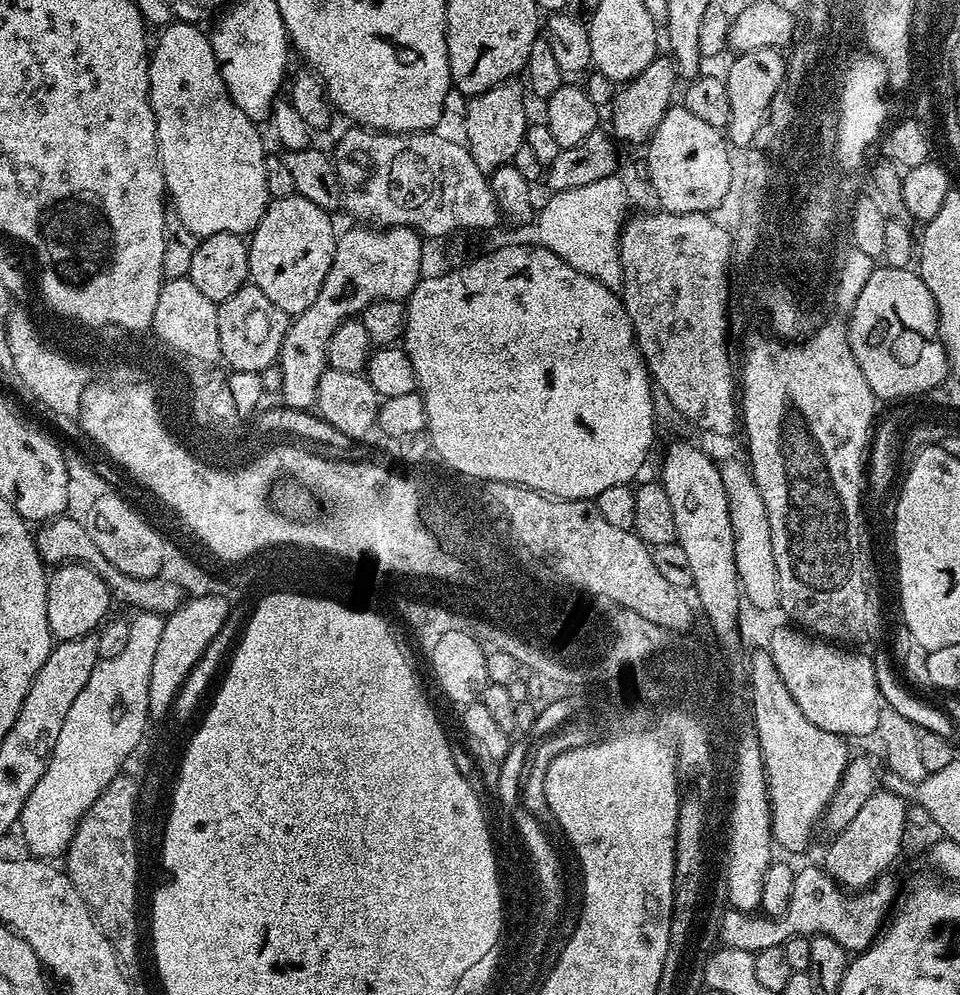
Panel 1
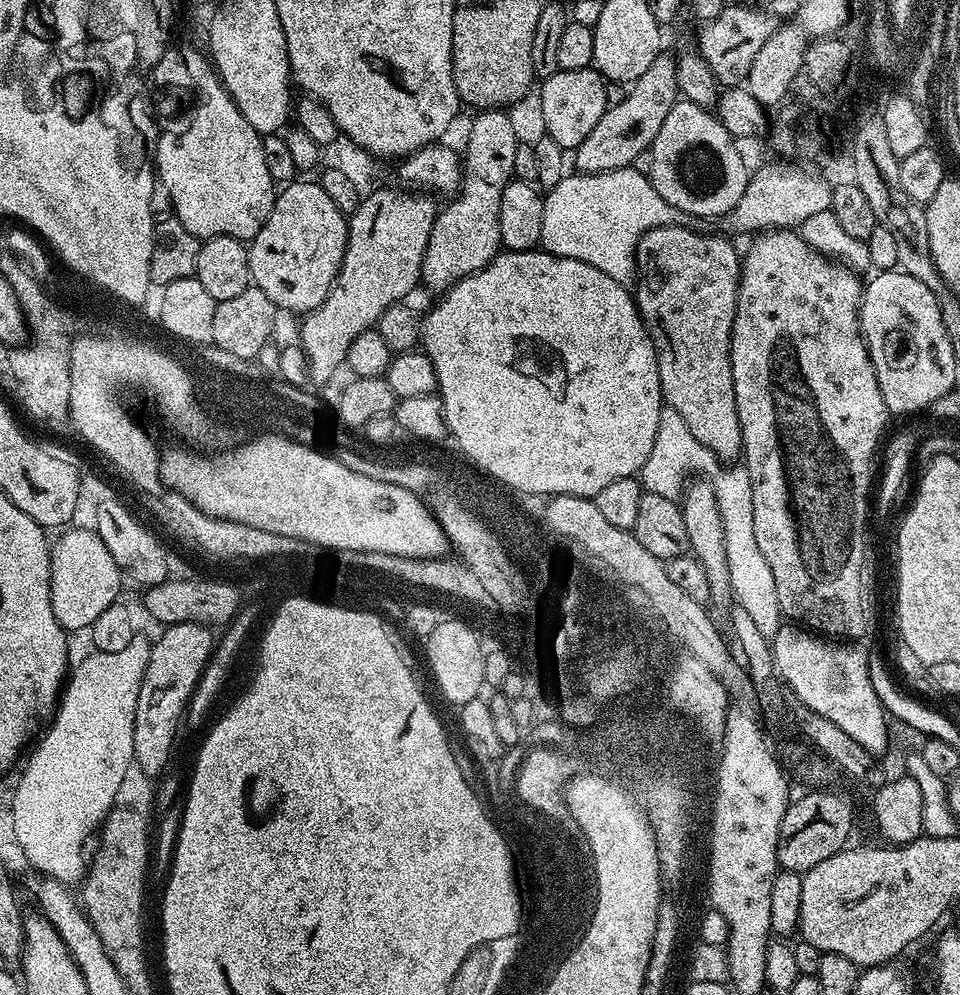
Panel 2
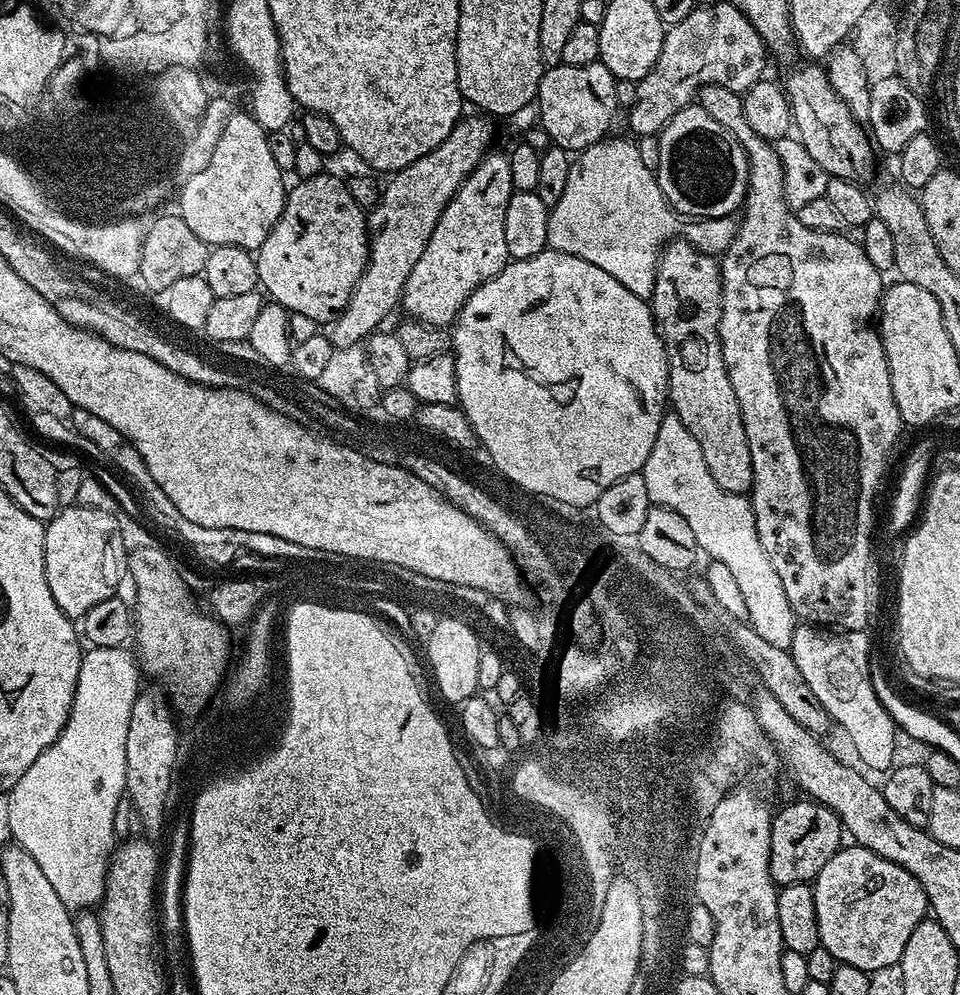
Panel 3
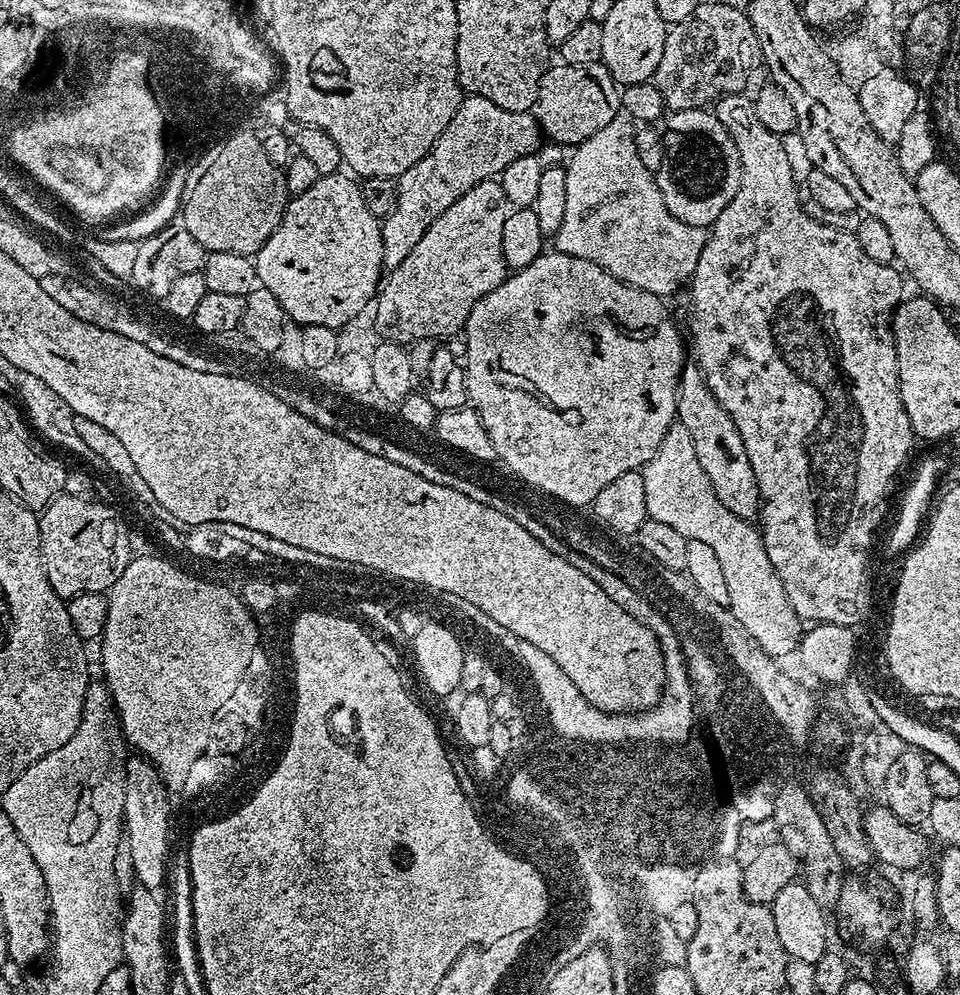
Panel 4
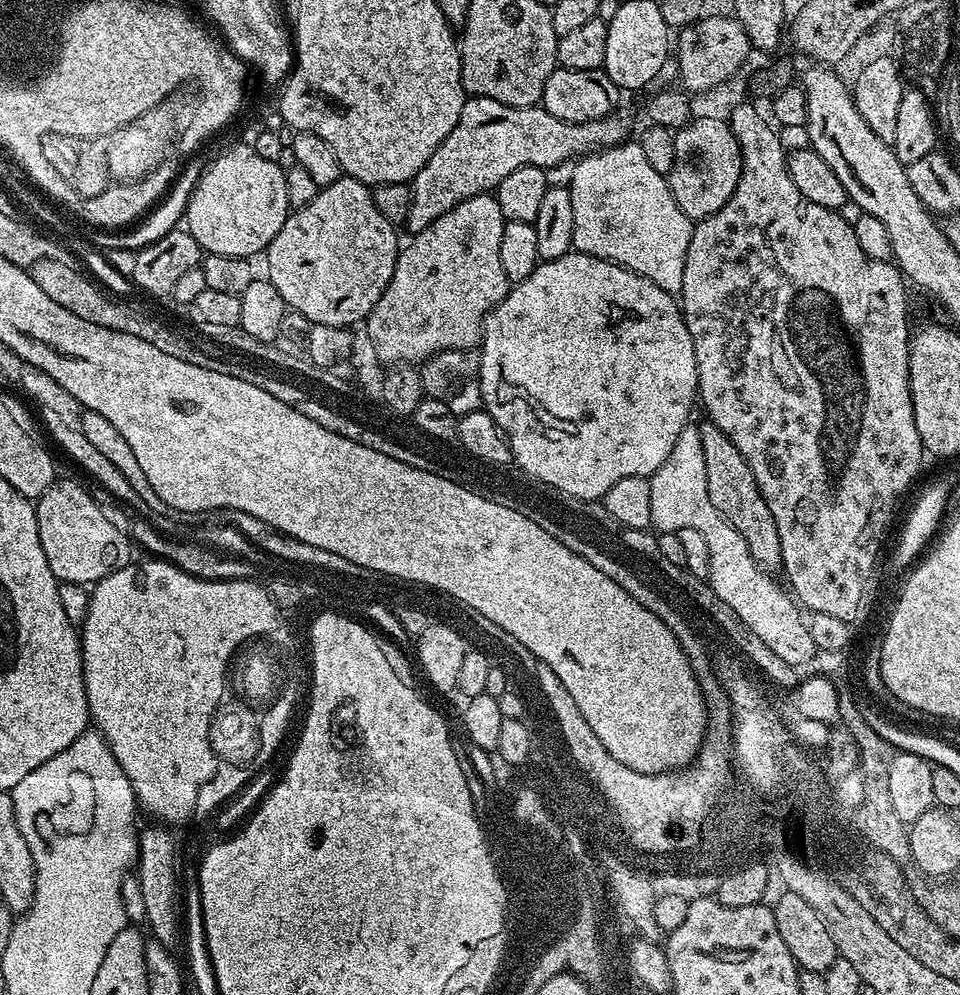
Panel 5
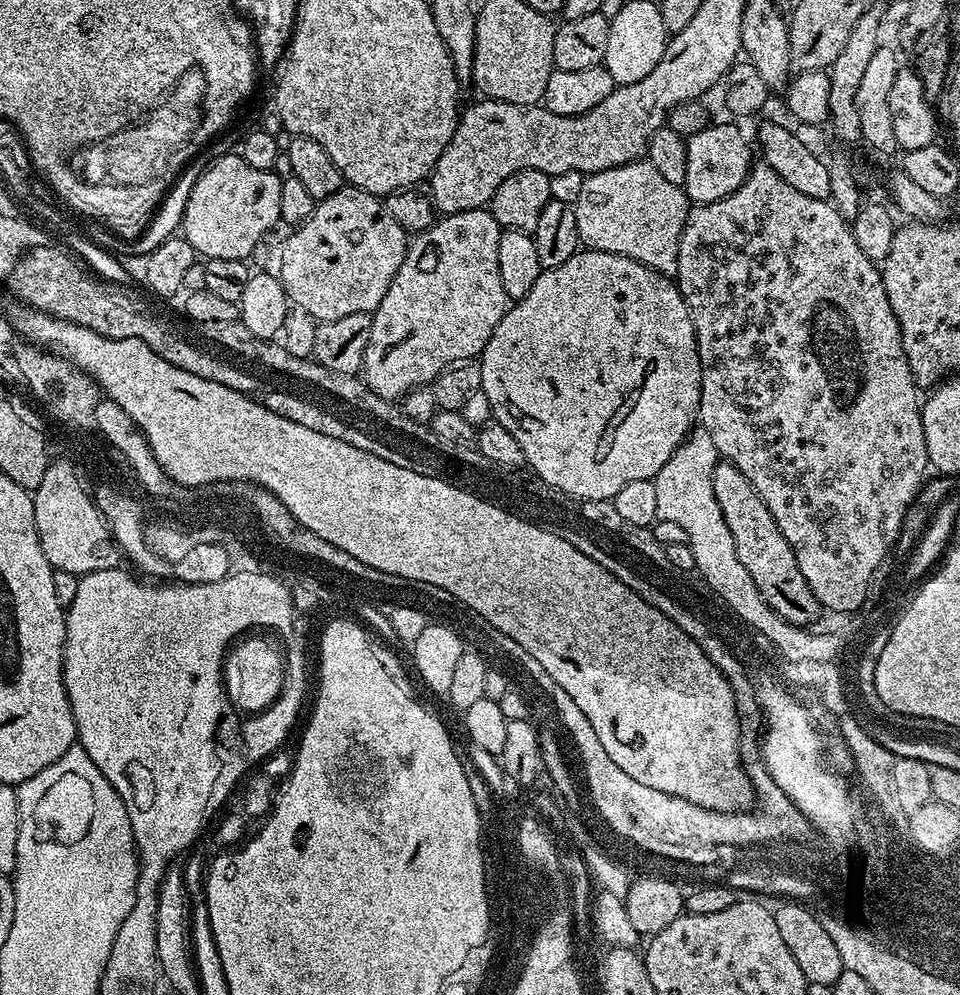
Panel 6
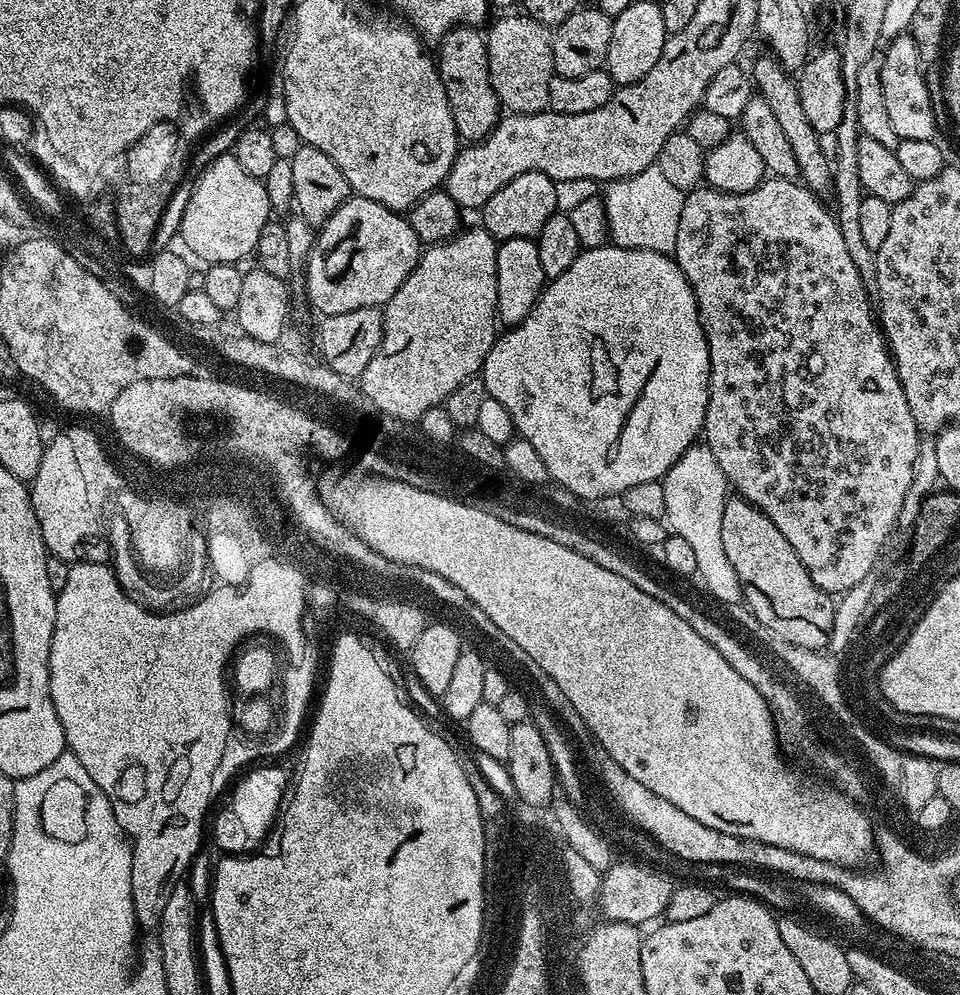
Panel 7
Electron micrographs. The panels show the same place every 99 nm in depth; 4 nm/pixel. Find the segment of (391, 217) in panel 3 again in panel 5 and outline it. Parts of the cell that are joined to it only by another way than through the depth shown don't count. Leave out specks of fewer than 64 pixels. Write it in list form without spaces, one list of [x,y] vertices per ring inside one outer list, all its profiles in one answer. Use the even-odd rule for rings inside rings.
[[[473,96],[465,99],[462,106],[462,114],[458,118],[458,126],[450,130],[450,134],[430,154],[430,162],[418,170],[418,174],[410,181],[412,189],[412,201],[408,211],[408,222],[406,225],[409,233],[415,234],[426,230],[430,222],[442,218],[446,210],[458,206],[458,202],[466,202],[466,198],[474,198],[483,192],[491,193],[502,182],[502,178],[514,174],[522,166],[538,166],[542,169],[558,166],[567,160],[575,161],[589,152],[599,152],[602,148],[613,148],[615,144],[625,143],[624,124],[618,118],[619,115],[603,116],[594,122],[582,122],[571,124],[562,122],[562,118],[554,118],[542,106],[534,108],[515,108],[506,106],[502,102],[494,102],[494,98],[485,96]]]

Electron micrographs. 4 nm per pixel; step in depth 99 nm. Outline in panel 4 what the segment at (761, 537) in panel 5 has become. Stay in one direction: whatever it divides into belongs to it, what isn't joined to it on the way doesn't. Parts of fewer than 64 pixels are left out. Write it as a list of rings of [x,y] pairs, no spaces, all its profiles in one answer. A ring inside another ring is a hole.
[[[692,362],[685,363],[680,375],[680,389],[676,392],[676,420],[686,426],[690,438],[694,438],[694,454],[698,454],[702,470],[706,470],[706,478],[710,478],[710,486],[714,494],[718,494],[718,502],[722,502],[722,506],[726,506],[726,510],[730,510],[730,514],[739,520],[755,521],[760,514],[760,491],[742,434],[738,434],[734,418],[722,410],[703,371]]]

